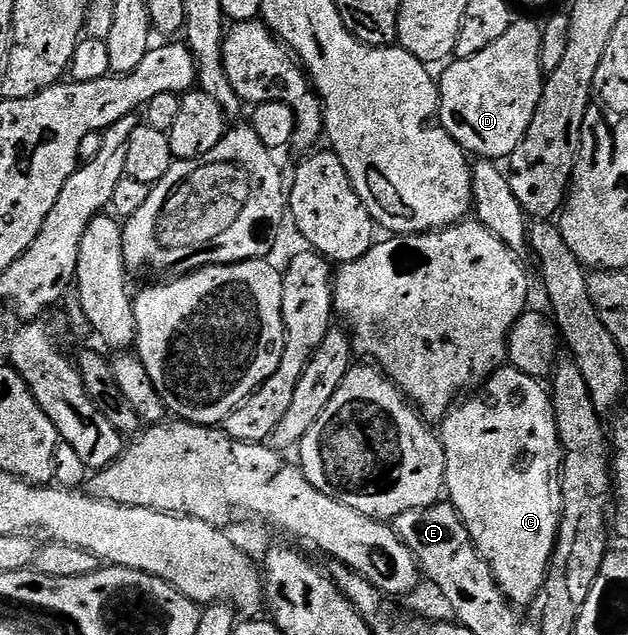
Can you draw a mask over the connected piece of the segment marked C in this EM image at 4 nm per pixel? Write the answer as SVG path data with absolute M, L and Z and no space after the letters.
M506 364L492 374L476 393L466 397L460 404L454 405L439 426L439 437L445 449L444 493L447 495L448 501L452 502L453 507L459 512L480 555L489 563L500 590L507 595L510 602L517 606L524 606L523 604L529 603L534 597L535 600L542 593L550 556L553 554L553 546L557 538L558 524L561 523L561 460L563 457L561 441L555 424L553 399L550 391L546 387L544 390L541 385L542 383L538 379L519 372L511 364Z

